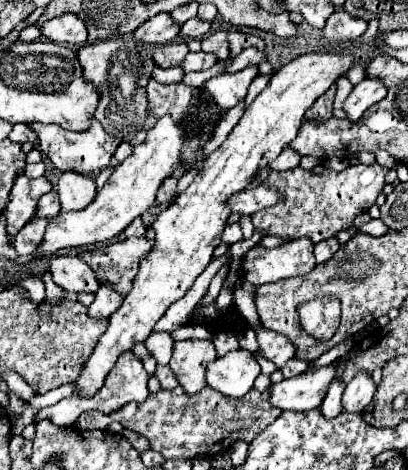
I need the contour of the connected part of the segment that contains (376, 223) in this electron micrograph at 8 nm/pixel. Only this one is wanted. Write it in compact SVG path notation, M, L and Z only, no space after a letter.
M371 220L369 224L365 224L365 226L359 226L357 230L361 230L361 232L365 232L365 234L371 234L371 236L383 236L383 234L387 234L387 226L381 222L381 220Z

